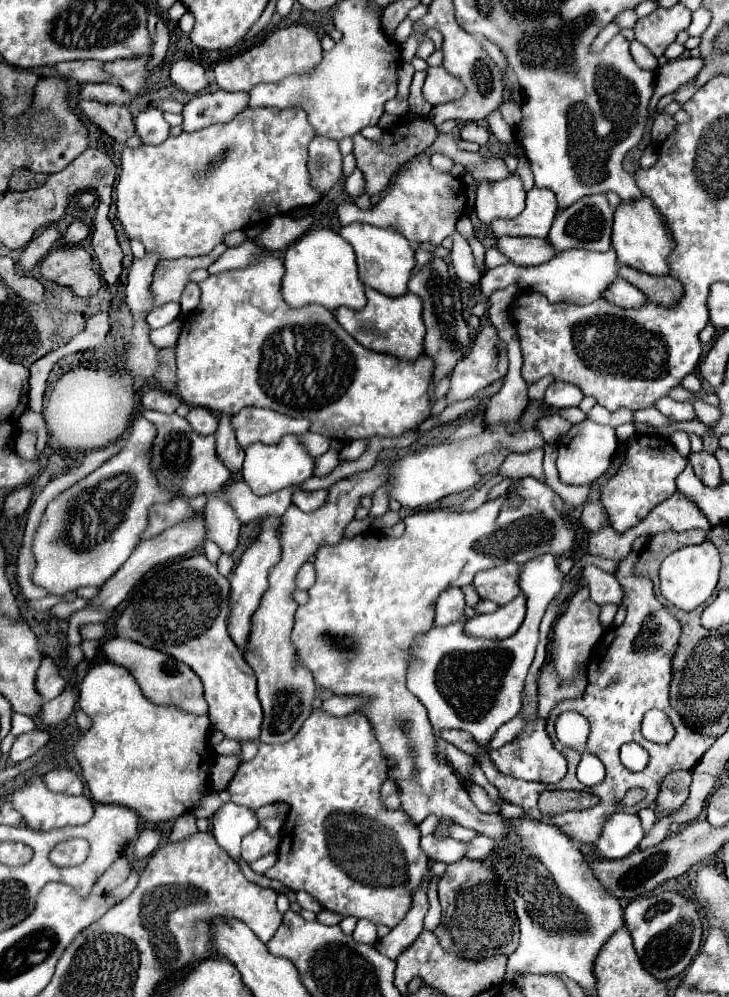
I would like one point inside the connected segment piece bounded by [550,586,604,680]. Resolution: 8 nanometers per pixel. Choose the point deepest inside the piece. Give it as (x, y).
(578, 628)

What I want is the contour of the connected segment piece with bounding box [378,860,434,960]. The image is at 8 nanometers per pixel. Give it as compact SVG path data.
M428 860L428 876L426 880L422 882L422 888L418 888L418 892L414 892L414 900L412 900L412 906L410 906L410 912L408 916L396 926L390 930L388 936L380 938L378 946L380 946L380 954L396 960L416 938L418 934L422 932L422 920L424 920L424 914L428 910L428 898L426 898L426 890L428 890L428 884L432 880L432 864L434 860Z

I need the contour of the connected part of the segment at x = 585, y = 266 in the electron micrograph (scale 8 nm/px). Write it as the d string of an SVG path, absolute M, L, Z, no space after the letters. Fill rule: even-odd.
M564 250L554 256L550 262L540 266L522 268L516 264L504 264L486 272L480 280L480 292L490 298L492 292L506 288L510 284L518 284L522 290L542 292L550 302L572 302L572 304L590 304L602 298L602 292L618 278L616 252L590 252L590 250Z

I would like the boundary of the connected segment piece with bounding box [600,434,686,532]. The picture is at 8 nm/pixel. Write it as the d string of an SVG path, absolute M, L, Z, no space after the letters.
M634 434L626 442L626 456L620 466L620 470L604 484L602 488L602 504L606 506L610 514L612 528L616 532L624 532L632 526L636 526L642 518L648 516L648 512L670 498L676 492L676 476L684 470L686 458L682 458L672 442L660 434L654 434L658 438L648 438L650 434Z

